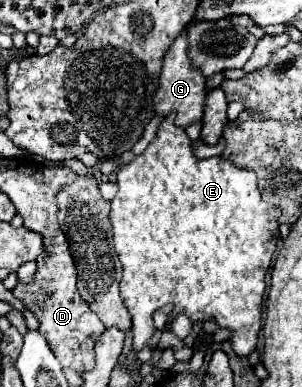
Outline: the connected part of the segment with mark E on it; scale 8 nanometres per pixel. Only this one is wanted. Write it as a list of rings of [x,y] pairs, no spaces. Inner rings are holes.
[[[172,113],[162,121],[158,135],[148,145],[148,149],[116,173],[118,193],[112,199],[110,221],[114,233],[114,249],[124,267],[120,295],[132,315],[134,349],[142,363],[150,361],[156,349],[172,349],[176,361],[188,363],[192,359],[192,349],[186,347],[184,341],[180,341],[170,331],[172,319],[178,313],[184,313],[192,323],[216,321],[220,327],[230,329],[230,343],[234,353],[240,357],[250,355],[256,349],[258,331],[262,325],[260,315],[266,289],[264,277],[281,240],[278,223],[280,209],[262,201],[254,171],[238,169],[236,165],[220,157],[196,159],[190,143],[192,141],[184,133],[184,129],[174,125]],[[164,305],[174,305],[174,309],[170,313],[168,325],[164,327],[158,347],[150,347],[148,339],[154,335],[152,315]]]

